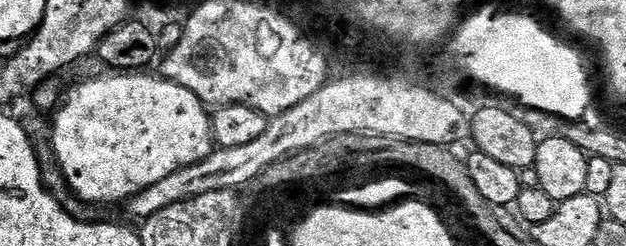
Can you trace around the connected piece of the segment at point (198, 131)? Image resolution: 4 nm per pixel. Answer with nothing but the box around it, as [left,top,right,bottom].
[53,74,211,205]

